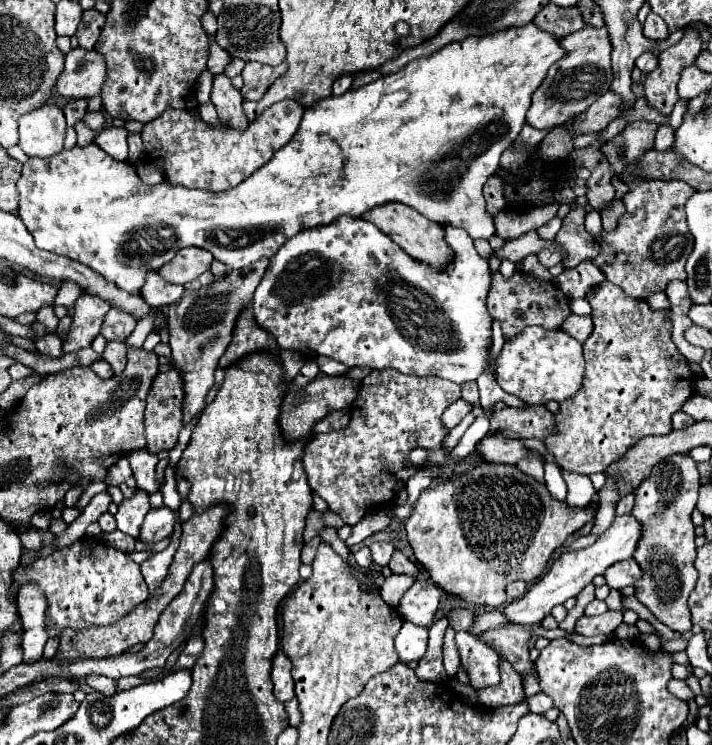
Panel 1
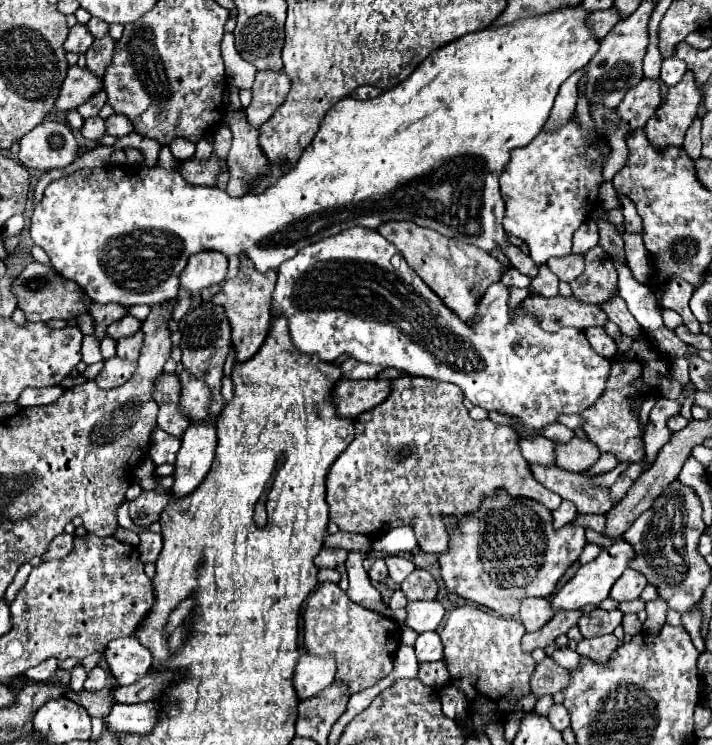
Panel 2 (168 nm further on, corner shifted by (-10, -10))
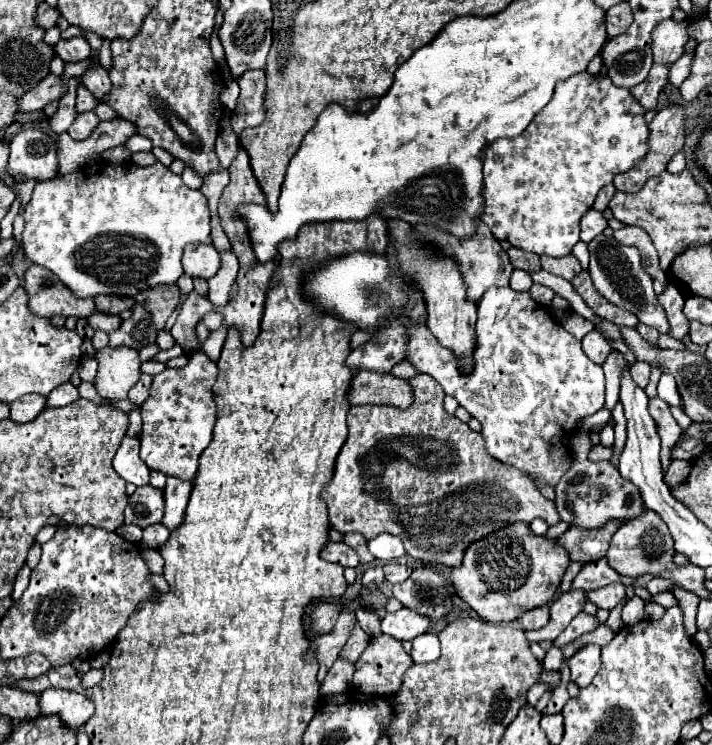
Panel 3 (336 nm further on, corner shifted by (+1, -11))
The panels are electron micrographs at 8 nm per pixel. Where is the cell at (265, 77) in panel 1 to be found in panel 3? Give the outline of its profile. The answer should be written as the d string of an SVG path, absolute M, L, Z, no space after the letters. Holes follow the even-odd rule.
M249 70L237 82L241 94L231 116L231 126L239 134L243 128L259 126L265 120L265 70Z

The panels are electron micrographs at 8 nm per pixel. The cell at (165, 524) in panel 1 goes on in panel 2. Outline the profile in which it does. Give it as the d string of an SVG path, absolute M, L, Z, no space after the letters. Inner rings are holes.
M144 531L140 535L140 555L144 563L154 563L162 551L162 535L160 533L152 533L152 531Z

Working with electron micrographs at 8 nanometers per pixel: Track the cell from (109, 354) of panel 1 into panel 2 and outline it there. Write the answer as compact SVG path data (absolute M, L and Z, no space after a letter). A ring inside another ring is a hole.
M136 331L136 335L130 335L130 337L120 339L120 341L118 341L118 355L120 355L122 359L128 359L128 361L138 361L142 341L144 341L142 331Z

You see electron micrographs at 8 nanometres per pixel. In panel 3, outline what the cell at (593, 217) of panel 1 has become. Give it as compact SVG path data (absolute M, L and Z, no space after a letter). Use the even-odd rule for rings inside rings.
M661 374L661 380L657 384L657 394L669 406L681 406L681 396L677 392L677 386L675 386L675 380L673 380L671 374Z

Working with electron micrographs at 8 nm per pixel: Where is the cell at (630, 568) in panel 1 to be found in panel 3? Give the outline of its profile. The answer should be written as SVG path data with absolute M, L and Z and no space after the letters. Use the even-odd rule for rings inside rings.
M613 582L609 586L603 586L591 594L587 594L589 600L597 606L597 608L605 608L605 610L613 610L623 598L625 598L625 586L621 582Z

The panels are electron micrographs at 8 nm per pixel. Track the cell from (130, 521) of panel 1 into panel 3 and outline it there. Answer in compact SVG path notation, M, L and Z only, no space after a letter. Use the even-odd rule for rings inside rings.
M153 486L137 488L125 508L125 524L137 524L145 528L149 524L161 522L163 518L163 490Z

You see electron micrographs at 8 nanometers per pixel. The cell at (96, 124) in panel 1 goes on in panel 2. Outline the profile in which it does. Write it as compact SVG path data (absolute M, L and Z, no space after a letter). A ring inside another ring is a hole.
M110 115L106 119L106 133L112 135L112 137L124 137L128 133L132 133L134 127L132 127L132 121L126 117L126 115Z

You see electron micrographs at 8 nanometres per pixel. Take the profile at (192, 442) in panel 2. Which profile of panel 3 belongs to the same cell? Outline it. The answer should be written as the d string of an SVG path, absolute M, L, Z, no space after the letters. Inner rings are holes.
M167 476L167 486L165 486L165 516L163 516L163 524L173 530L181 524L183 520L183 512L191 494L193 482L189 480L181 480L177 476Z

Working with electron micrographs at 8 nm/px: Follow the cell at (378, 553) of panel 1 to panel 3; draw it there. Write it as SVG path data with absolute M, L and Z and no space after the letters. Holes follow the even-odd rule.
M389 562L383 566L383 572L385 572L385 580L389 584L399 584L399 582L405 582L411 574L411 568L405 566L405 564L397 564L397 562Z

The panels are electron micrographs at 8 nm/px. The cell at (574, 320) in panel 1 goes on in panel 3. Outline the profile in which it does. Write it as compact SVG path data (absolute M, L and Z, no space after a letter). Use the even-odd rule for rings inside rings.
M597 328L591 330L589 334L585 334L581 342L583 342L583 352L585 352L595 364L603 364L605 358L609 356L609 352L611 352L609 342L605 340L605 336L603 336Z

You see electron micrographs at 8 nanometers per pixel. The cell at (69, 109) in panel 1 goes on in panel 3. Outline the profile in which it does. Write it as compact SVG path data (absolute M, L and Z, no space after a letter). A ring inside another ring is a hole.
M79 86L77 88L77 104L75 104L75 110L81 114L81 112L91 112L95 106L97 106L97 98L85 88L85 86Z

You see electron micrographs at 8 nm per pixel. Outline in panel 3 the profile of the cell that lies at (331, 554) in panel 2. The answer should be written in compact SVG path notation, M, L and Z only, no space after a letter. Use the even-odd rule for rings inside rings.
M327 542L325 548L321 550L321 558L327 560L327 562L337 562L343 568L347 568L347 566L355 568L355 566L359 566L357 554L349 546L345 546L341 542Z

